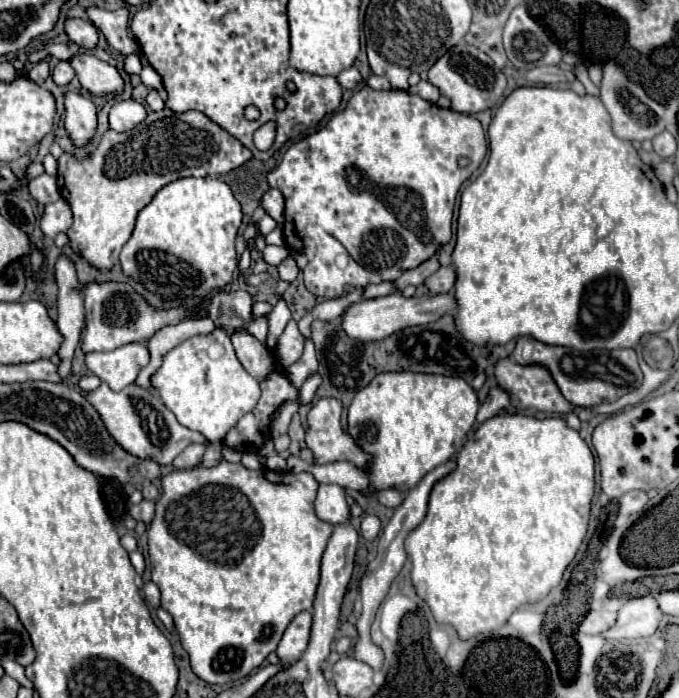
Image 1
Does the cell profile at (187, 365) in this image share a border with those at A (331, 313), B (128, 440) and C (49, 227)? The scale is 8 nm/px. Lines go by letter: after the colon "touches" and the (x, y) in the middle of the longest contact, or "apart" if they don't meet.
A: apart
B: touches (178, 420)
C: apart

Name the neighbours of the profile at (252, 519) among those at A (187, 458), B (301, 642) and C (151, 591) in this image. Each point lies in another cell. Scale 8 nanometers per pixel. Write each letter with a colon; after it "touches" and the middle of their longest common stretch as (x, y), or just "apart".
A: touches (184, 469)
B: touches (288, 625)
C: touches (158, 590)

